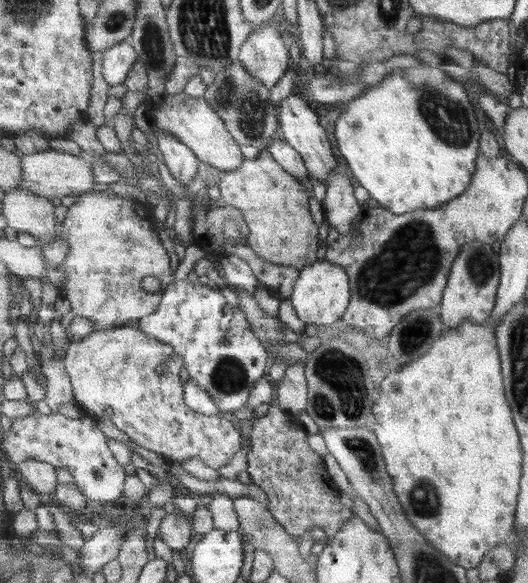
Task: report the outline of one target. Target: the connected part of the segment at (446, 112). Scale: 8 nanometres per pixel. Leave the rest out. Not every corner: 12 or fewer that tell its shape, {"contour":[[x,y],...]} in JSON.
{"contour":[[395,68],[345,104],[338,150],[393,215],[463,193],[461,84]]}

